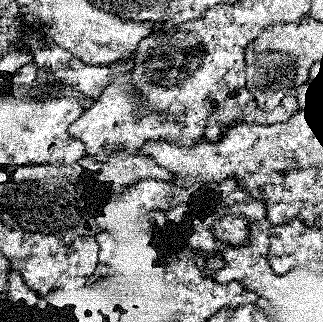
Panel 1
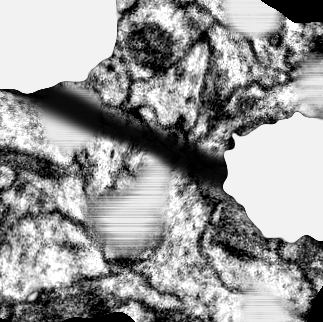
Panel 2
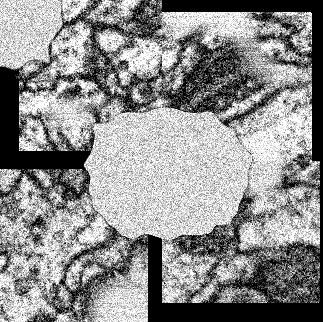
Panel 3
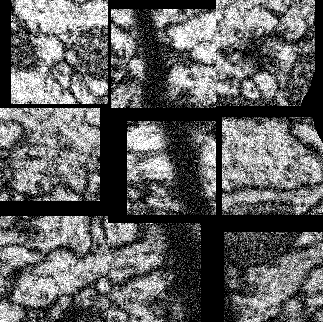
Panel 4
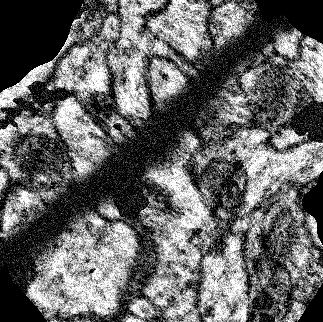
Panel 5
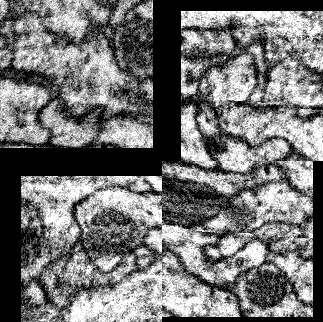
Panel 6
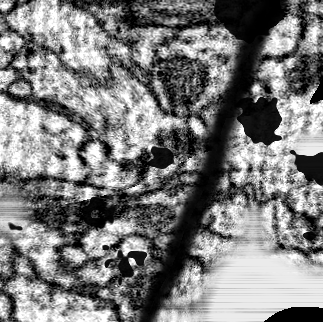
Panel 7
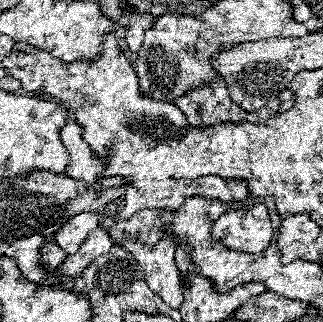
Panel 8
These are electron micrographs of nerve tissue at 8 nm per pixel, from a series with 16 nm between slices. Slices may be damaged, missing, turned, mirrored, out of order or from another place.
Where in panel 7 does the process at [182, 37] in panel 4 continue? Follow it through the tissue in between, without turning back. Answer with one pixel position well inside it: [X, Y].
[79, 41]

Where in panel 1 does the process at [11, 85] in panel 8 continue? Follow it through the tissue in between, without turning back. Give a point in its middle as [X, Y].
[28, 75]

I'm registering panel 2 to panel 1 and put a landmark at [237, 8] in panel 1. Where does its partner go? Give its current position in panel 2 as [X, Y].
[181, 290]

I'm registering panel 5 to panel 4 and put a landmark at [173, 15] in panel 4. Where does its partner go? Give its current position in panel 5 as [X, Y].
[252, 247]

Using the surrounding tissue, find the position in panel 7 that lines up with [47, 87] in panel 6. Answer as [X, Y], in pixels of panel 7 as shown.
[84, 125]

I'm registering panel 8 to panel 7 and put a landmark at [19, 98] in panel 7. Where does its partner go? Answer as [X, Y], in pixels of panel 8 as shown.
[9, 91]

